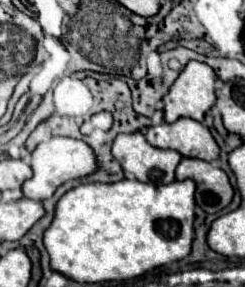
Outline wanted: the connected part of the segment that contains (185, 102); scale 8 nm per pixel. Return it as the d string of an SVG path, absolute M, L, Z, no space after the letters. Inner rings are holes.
M188 62L180 72L170 92L164 96L164 120L168 124L178 118L192 118L202 122L206 112L214 106L214 70L204 62Z

